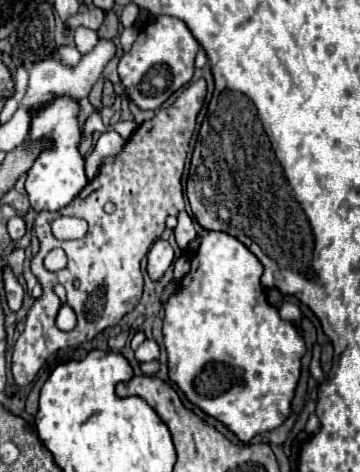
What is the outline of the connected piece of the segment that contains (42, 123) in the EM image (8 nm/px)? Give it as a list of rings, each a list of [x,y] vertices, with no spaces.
[[[58,98],[52,104],[48,104],[42,112],[36,114],[30,126],[30,140],[52,140],[54,146],[48,150],[42,150],[34,166],[28,170],[26,178],[26,192],[30,196],[30,206],[40,210],[56,212],[62,206],[70,204],[78,192],[88,184],[86,172],[84,172],[84,158],[78,152],[78,140],[80,140],[80,128],[78,128],[78,102],[70,98]]]

